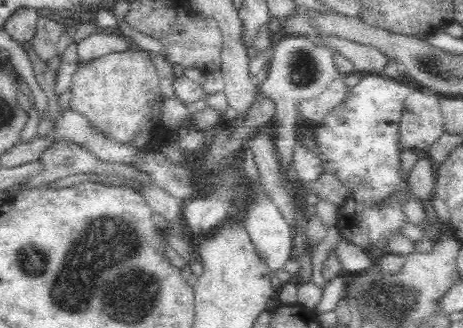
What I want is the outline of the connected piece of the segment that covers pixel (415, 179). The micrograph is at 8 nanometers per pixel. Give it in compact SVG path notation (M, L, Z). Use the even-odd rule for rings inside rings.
M419 151L418 160L409 171L408 177L409 191L415 199L422 201L433 195L439 166L440 163L435 162L428 152Z

